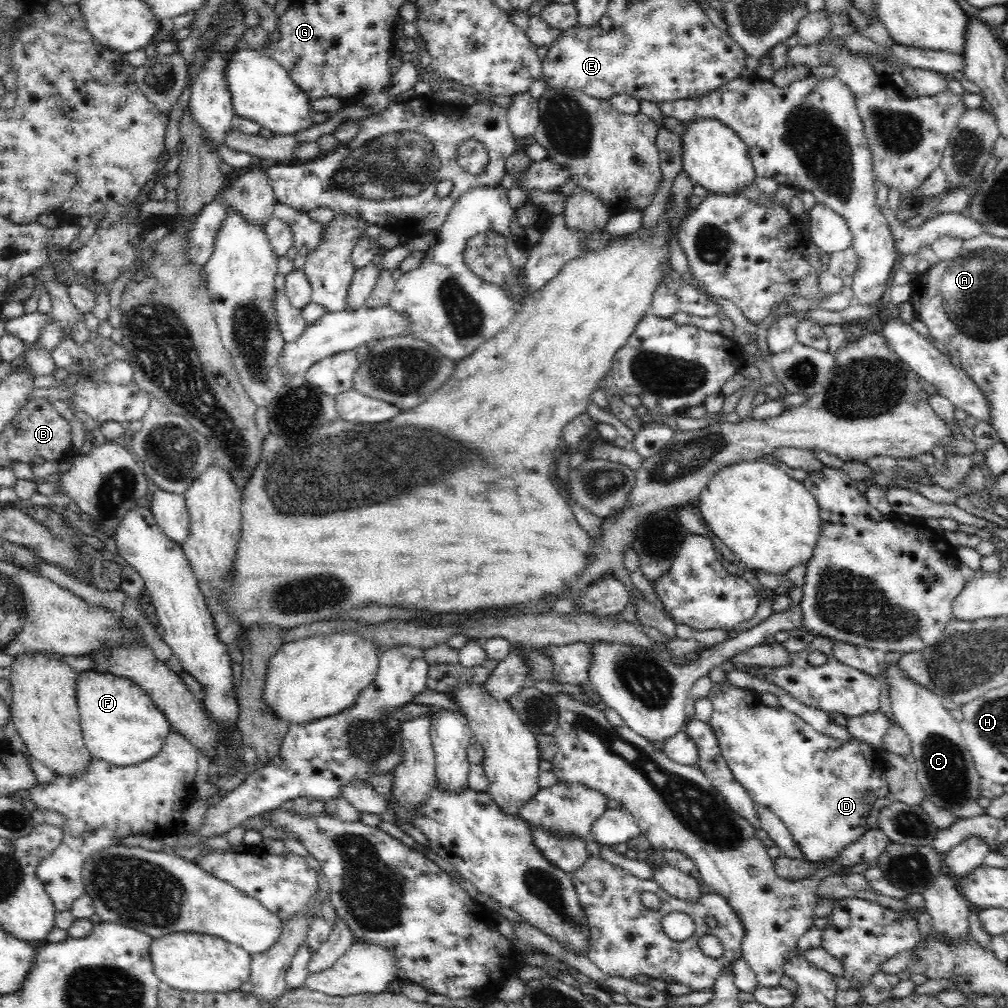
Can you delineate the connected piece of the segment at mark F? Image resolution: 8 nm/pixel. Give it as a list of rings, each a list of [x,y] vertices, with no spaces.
[[[95,670],[77,674],[75,697],[83,742],[94,759],[114,766],[131,765],[154,758],[162,751],[171,731],[169,720],[141,686],[129,678]]]

